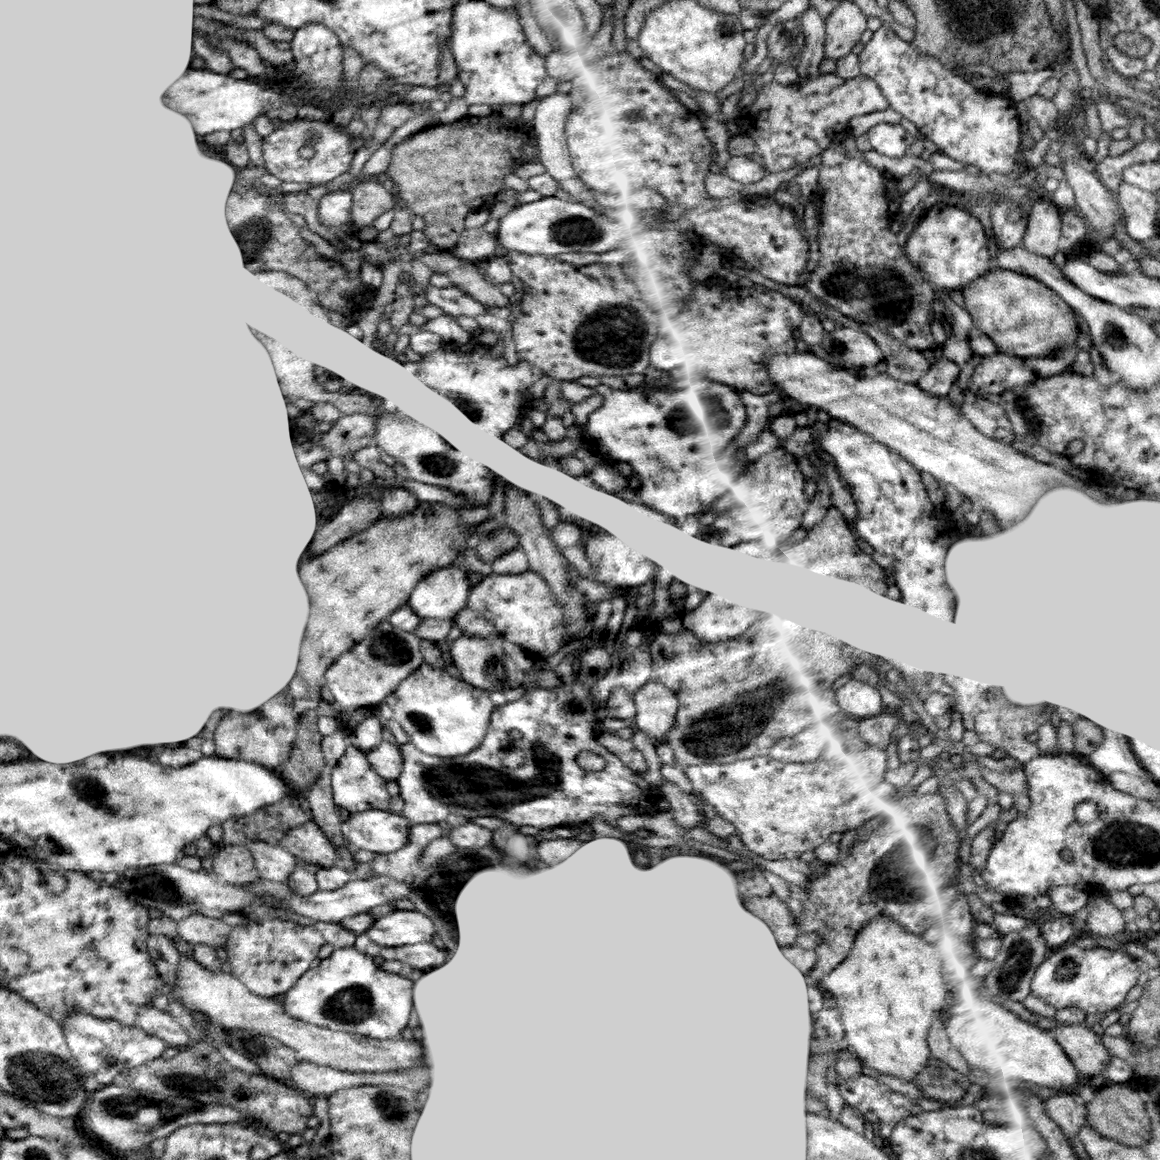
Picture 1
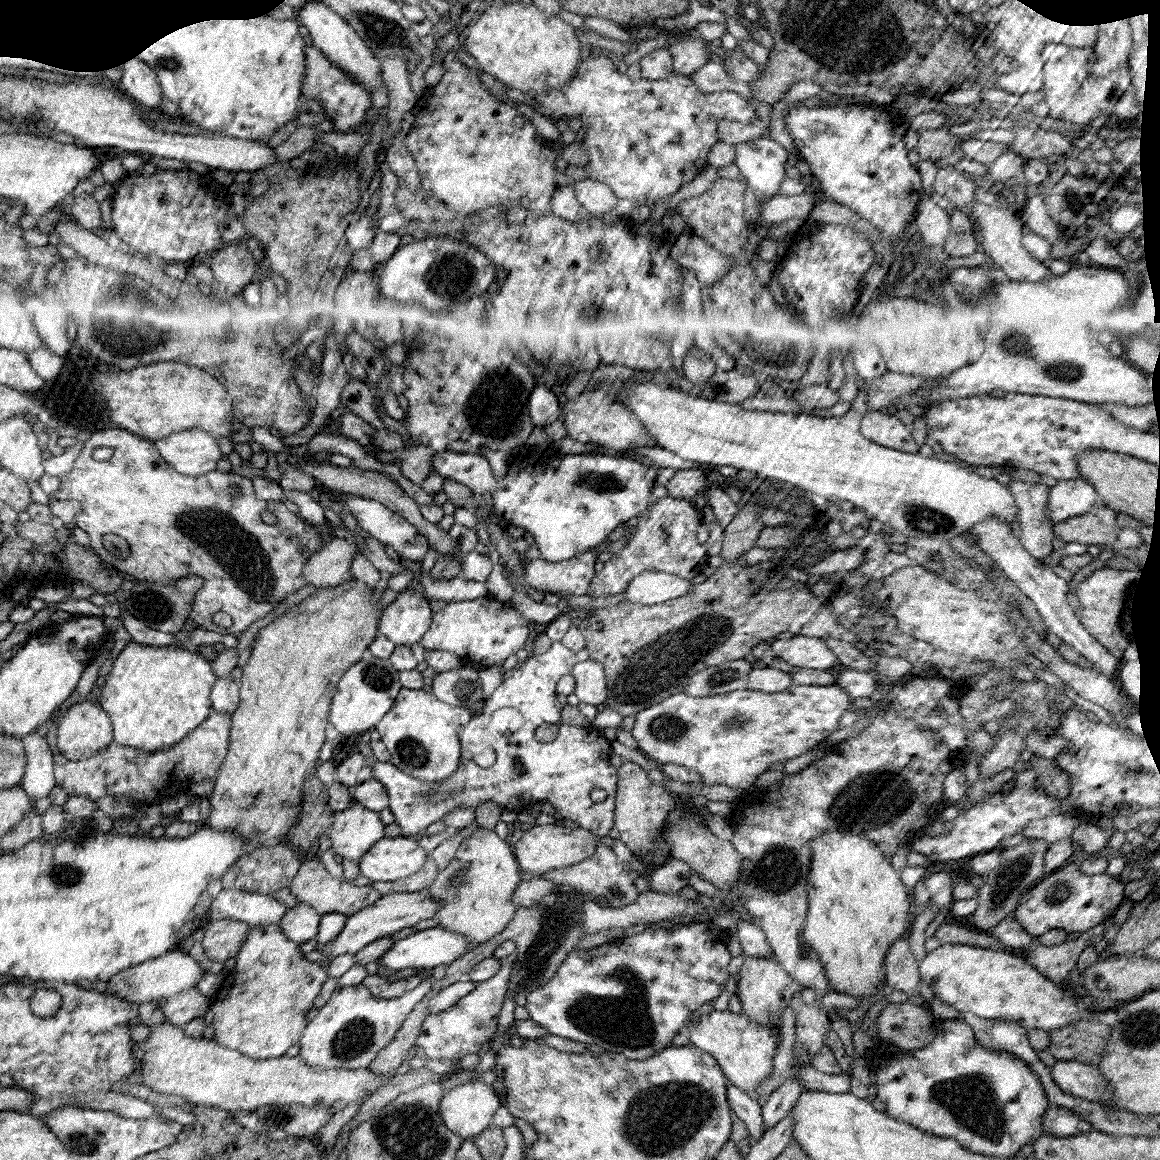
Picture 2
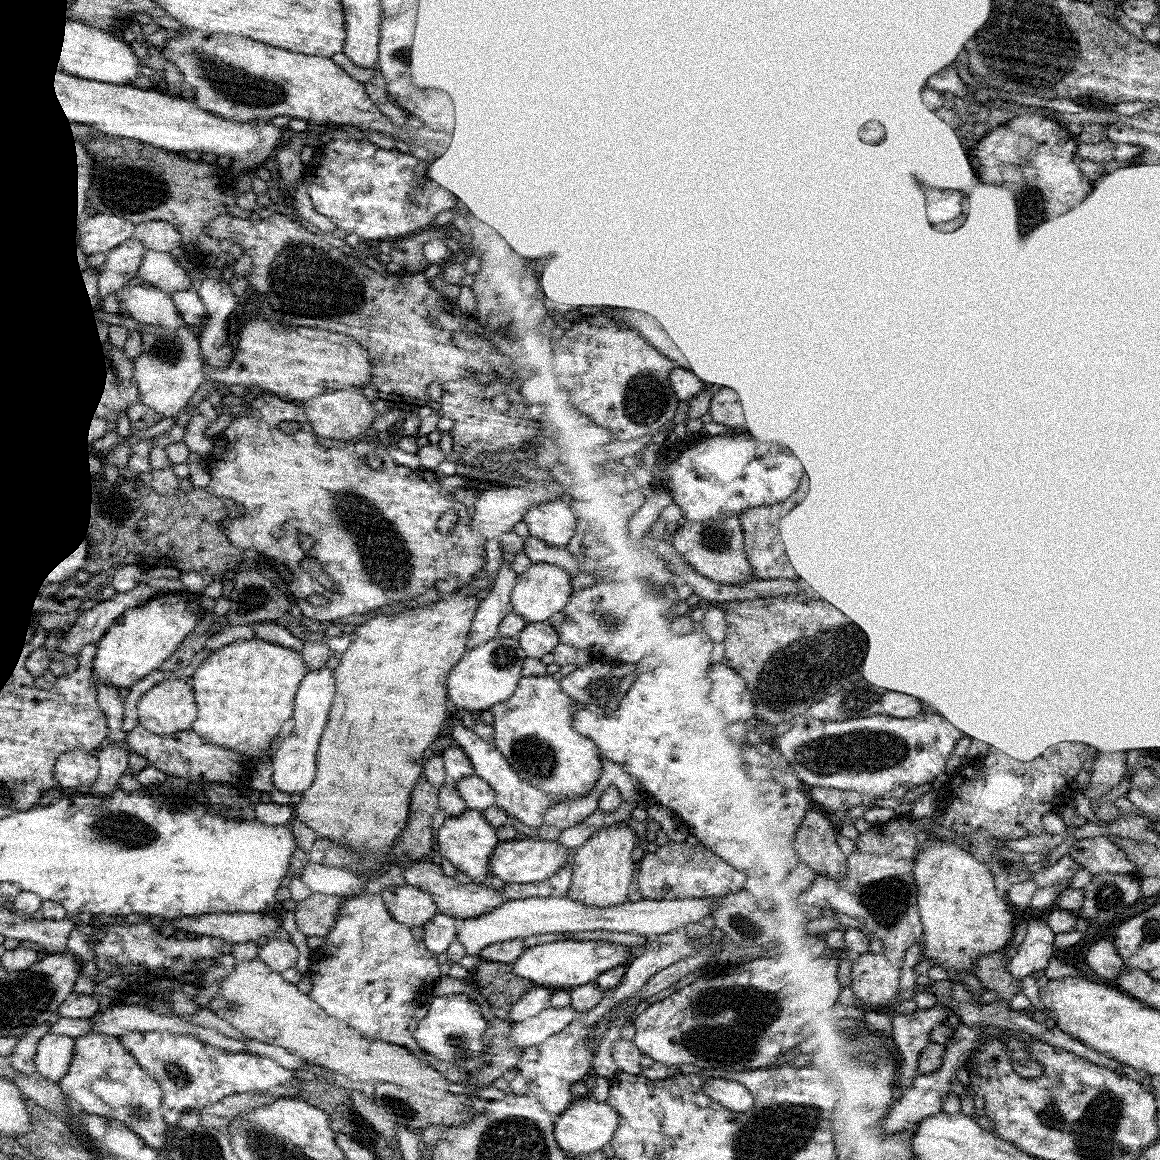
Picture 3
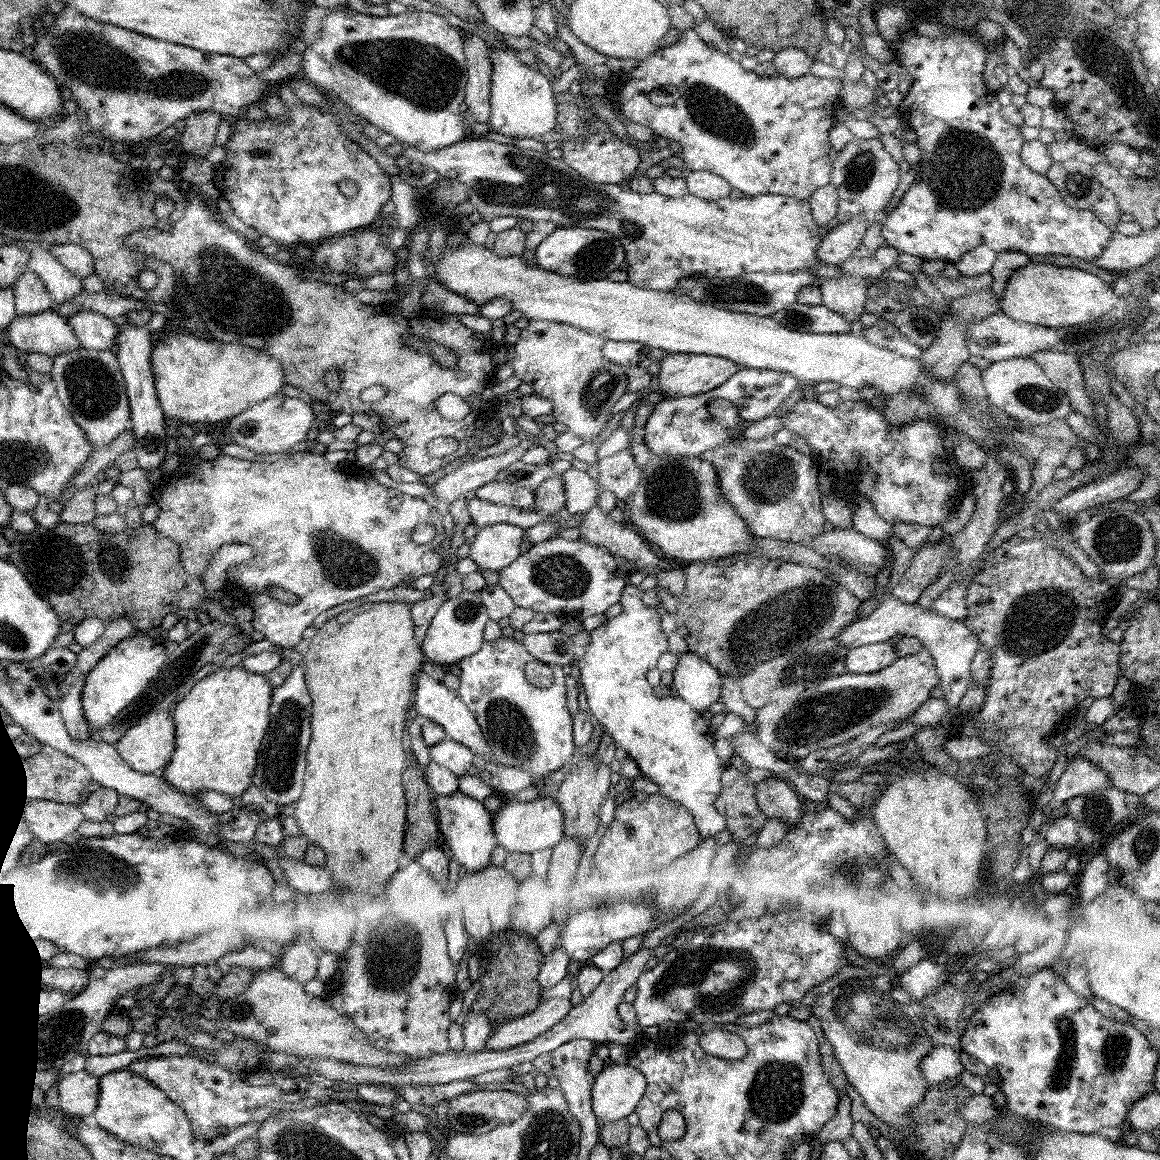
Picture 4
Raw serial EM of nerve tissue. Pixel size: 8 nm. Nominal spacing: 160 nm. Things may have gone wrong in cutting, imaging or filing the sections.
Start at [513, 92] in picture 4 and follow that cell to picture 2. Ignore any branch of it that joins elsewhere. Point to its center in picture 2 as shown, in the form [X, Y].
[330, 33]

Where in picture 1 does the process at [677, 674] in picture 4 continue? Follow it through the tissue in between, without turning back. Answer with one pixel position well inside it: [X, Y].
[657, 708]

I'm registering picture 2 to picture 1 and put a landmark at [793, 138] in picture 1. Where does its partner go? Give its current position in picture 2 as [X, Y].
[651, 152]

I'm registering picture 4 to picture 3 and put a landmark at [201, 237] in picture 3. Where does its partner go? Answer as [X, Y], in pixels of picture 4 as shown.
[110, 254]

